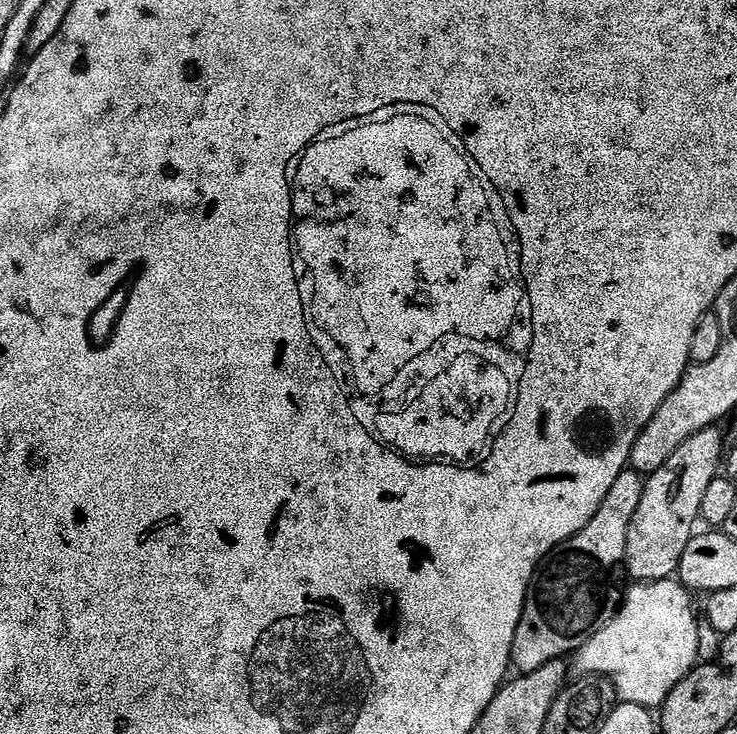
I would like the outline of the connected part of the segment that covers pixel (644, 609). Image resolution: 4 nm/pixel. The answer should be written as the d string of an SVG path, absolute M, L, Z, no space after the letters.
M679 579L636 582L631 586L610 623L602 626L575 653L574 668L585 676L604 676L611 680L623 703L656 710L670 690L697 667L700 620L697 609L696 612L692 609L689 589Z

